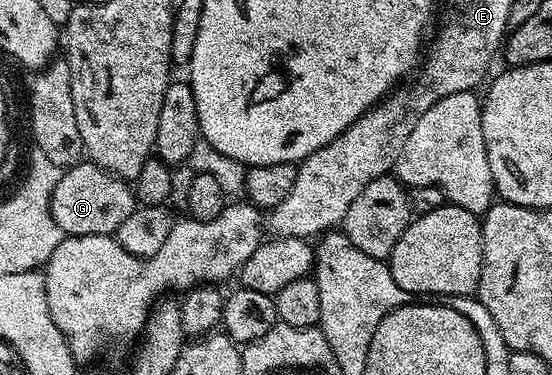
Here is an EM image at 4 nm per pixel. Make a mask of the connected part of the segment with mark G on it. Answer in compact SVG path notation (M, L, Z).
M81 161L67 168L61 174L58 185L54 185L54 193L50 201L50 209L56 224L64 230L65 236L69 235L111 235L115 236L118 225L130 217L130 213L138 206L136 192L125 180L117 175L110 174L98 164L91 161Z

